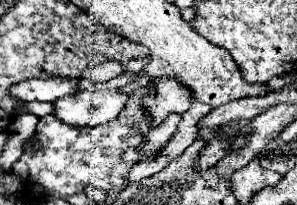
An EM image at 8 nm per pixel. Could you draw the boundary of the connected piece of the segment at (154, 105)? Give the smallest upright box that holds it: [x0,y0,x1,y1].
[142,80,192,128]

